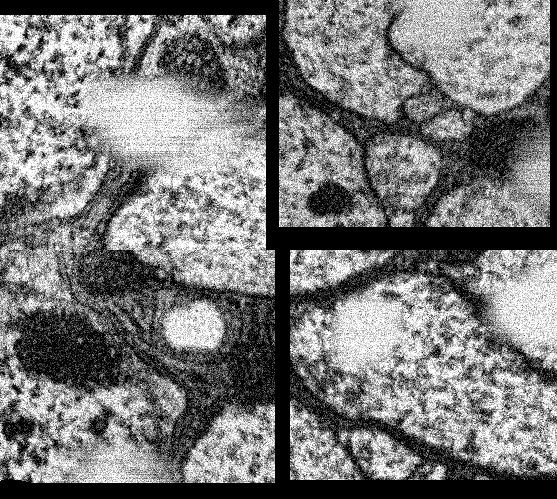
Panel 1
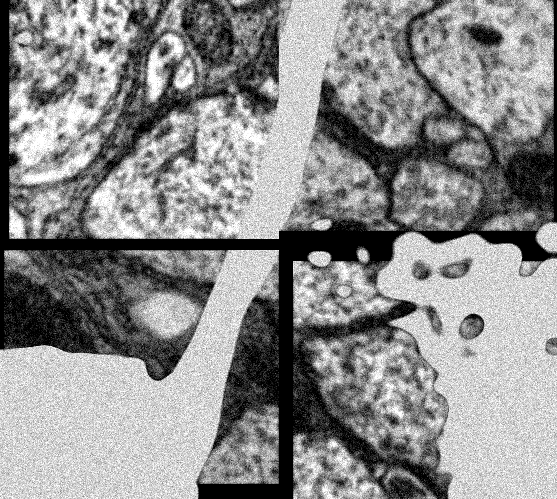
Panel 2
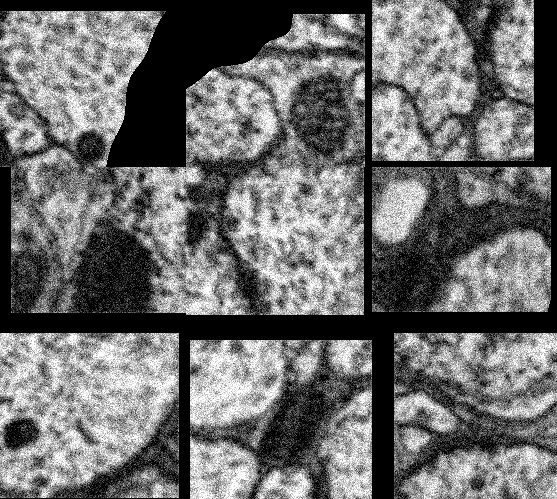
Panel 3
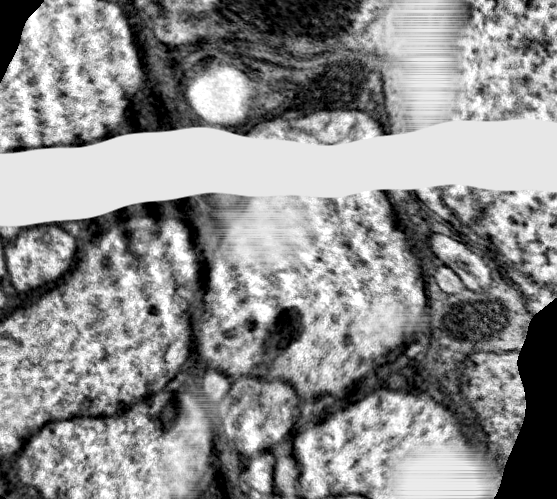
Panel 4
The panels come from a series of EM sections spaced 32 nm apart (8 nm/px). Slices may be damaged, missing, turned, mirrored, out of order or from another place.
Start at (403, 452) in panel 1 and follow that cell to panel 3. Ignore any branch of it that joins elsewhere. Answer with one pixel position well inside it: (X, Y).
(22, 126)

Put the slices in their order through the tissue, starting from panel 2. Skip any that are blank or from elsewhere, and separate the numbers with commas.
2, 3, 1, 4

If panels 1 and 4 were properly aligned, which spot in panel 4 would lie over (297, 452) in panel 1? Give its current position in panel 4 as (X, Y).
(75, 105)

